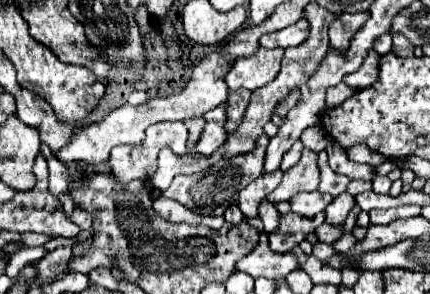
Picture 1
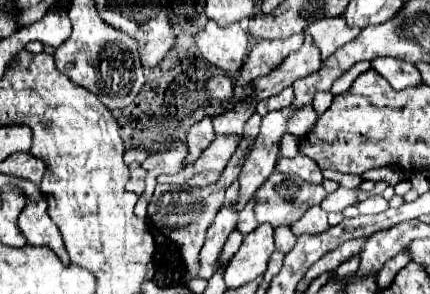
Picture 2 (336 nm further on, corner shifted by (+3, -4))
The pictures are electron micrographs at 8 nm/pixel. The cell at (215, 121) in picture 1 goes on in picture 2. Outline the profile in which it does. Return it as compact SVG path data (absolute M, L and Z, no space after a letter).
M176 142L170 148L150 156L148 160L144 160L144 168L148 170L146 176L146 192L142 194L138 206L136 206L136 214L138 216L146 216L146 204L152 196L154 190L154 180L158 174L178 174L180 168L186 166L186 156L188 156L188 146L186 142Z

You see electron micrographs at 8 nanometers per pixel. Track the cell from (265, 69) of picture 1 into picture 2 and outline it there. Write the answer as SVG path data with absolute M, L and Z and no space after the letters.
M302 34L290 36L286 40L260 40L248 54L244 62L242 76L246 78L258 78L266 76L274 68L278 68L292 52L300 50L304 42Z

